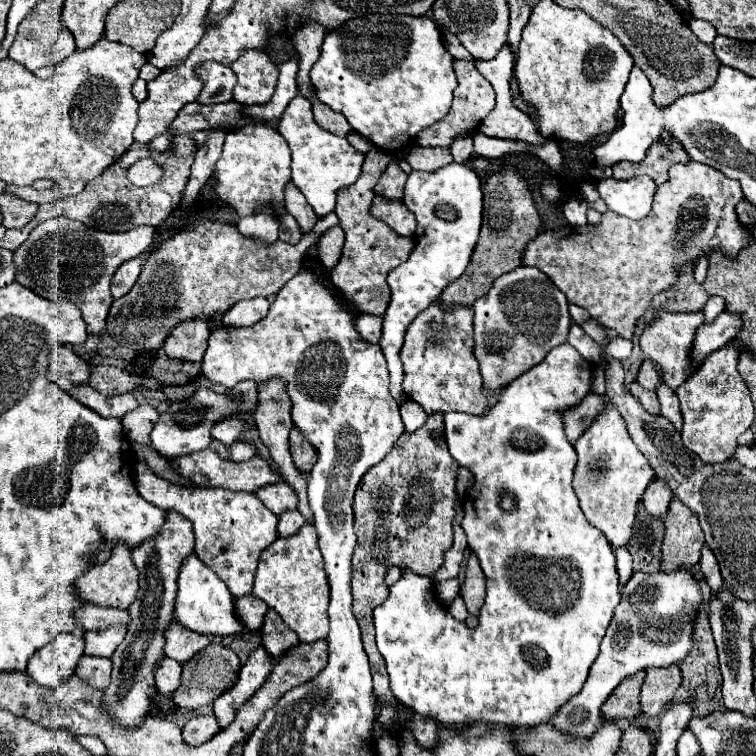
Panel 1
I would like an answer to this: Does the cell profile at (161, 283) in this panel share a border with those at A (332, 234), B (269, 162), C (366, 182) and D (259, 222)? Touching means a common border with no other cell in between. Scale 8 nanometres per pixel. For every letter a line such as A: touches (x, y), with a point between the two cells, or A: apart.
A: touches (325, 231)
B: touches (220, 157)
C: touches (337, 217)
D: touches (254, 238)

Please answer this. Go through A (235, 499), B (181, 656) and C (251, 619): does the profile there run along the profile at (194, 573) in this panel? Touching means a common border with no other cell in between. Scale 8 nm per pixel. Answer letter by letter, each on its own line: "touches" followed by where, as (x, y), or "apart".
A: touches (214, 572)
B: touches (192, 629)
C: touches (237, 616)

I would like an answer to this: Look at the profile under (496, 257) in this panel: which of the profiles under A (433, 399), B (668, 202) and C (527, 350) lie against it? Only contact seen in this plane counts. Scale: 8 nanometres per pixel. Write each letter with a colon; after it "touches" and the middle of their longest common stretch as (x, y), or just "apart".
A: touches (452, 307)
B: touches (527, 245)
C: touches (494, 281)

